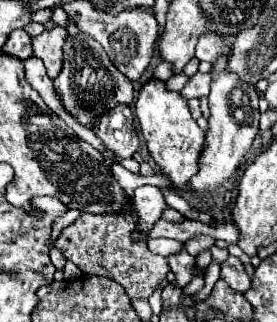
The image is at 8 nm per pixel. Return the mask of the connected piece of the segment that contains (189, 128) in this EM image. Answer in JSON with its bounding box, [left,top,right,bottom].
[136,79,204,189]

